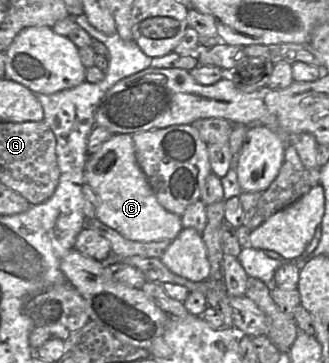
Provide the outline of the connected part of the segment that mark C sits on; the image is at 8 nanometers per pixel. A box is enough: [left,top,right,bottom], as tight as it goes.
[85,134,183,242]

